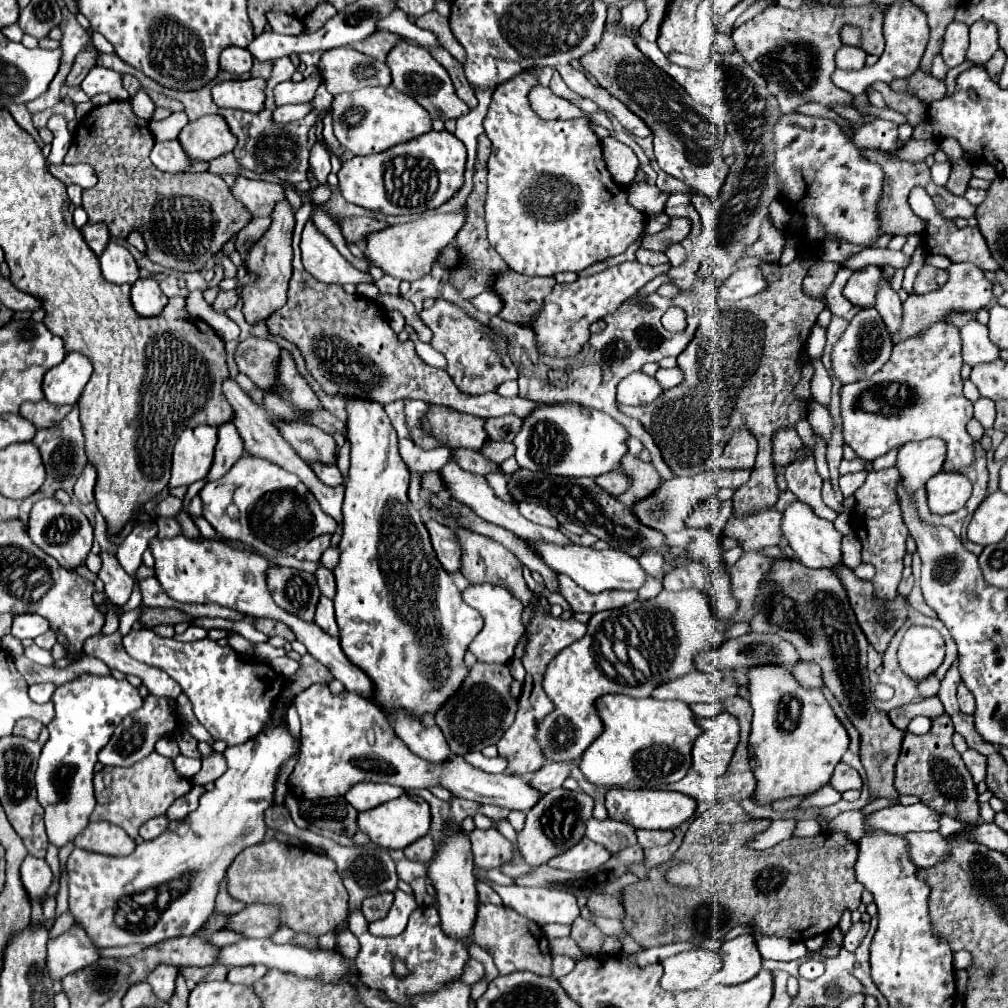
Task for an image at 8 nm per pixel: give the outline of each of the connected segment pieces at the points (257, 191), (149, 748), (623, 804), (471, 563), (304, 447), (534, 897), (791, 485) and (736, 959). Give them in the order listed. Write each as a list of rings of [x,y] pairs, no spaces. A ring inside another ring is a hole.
[[[238,177],[232,193],[238,201],[248,205],[248,211],[254,217],[260,215],[270,215],[274,203],[284,199],[284,191],[278,183],[268,183],[268,181],[256,181],[256,179],[246,179]]]
[[[148,695],[144,699],[144,705],[140,709],[136,709],[136,713],[130,713],[128,717],[124,717],[124,721],[116,727],[114,735],[110,737],[108,745],[98,753],[98,761],[102,765],[122,765],[122,767],[130,767],[136,761],[144,759],[146,755],[150,755],[154,751],[154,745],[160,737],[172,735],[178,729],[178,721],[176,715],[172,711],[172,703],[166,697],[154,697]]]
[[[610,789],[606,793],[608,817],[634,825],[636,829],[676,829],[696,811],[696,799],[678,791],[656,789]]]
[[[460,529],[458,531],[458,537],[460,537],[460,543],[462,543],[462,557],[464,557],[464,565],[462,565],[462,575],[472,583],[472,585],[478,585],[478,583],[492,583],[492,585],[500,585],[504,589],[510,589],[510,593],[522,601],[524,607],[530,605],[532,601],[532,591],[526,587],[526,581],[522,577],[522,565],[520,561],[516,559],[514,553],[510,553],[506,547],[502,547],[500,543],[492,541],[490,537],[484,537],[484,535],[478,535],[478,533],[472,533],[468,529]]]
[[[274,419],[274,425],[280,429],[280,435],[292,445],[292,449],[304,461],[320,461],[320,463],[336,463],[336,443],[334,437],[324,433],[318,427],[312,427],[300,419],[280,421]]]
[[[478,877],[478,881],[488,883],[502,897],[504,905],[518,911],[522,917],[546,925],[546,923],[562,923],[572,925],[572,921],[580,915],[576,905],[576,897],[570,893],[560,893],[558,889],[544,887],[520,887],[520,885],[496,885],[488,879]]]
[[[804,455],[802,459],[794,461],[788,469],[786,469],[786,481],[788,481],[788,489],[798,497],[798,501],[806,503],[808,507],[812,507],[812,511],[834,523],[836,521],[836,511],[832,511],[830,507],[824,505],[822,497],[820,497],[820,489],[822,489],[822,477],[816,473],[816,464],[814,455]]]
[[[744,933],[720,947],[722,969],[716,973],[716,981],[722,985],[738,985],[750,981],[760,971],[760,953],[752,935]]]

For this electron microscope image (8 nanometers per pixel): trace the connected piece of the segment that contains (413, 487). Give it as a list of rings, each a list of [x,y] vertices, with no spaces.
[[[400,439],[400,455],[410,469],[410,483],[408,497],[413,504],[422,499],[422,487],[420,487],[420,475],[428,471],[440,469],[440,465],[446,465],[452,459],[452,451],[448,447],[436,447],[430,451],[424,451],[418,447],[412,439]]]

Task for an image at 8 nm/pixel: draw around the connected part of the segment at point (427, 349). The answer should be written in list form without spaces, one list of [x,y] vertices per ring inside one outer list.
[[[405,325],[404,330],[410,334],[411,339],[415,344],[415,349],[420,358],[428,365],[445,370],[447,362],[445,357],[437,352],[430,344],[419,341],[414,329]]]

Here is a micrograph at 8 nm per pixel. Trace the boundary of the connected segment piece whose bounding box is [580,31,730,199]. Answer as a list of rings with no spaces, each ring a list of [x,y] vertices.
[[[604,31],[604,37],[592,53],[580,59],[582,67],[598,79],[598,83],[618,101],[622,101],[634,115],[638,115],[654,133],[654,149],[660,169],[666,169],[688,187],[700,191],[708,199],[716,199],[728,165],[722,157],[722,143],[726,129],[714,121],[708,107],[696,103],[684,87],[680,87],[670,75],[660,71],[634,43],[632,37]]]

